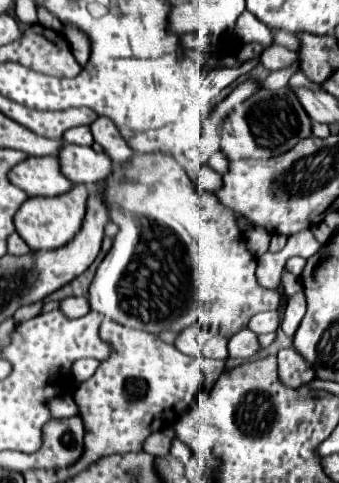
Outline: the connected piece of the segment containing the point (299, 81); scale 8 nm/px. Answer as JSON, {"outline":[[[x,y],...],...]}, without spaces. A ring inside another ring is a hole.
{"outline":[[[297,68],[297,70],[295,70],[295,74],[291,76],[291,80],[289,80],[289,87],[305,87],[312,90],[318,90],[321,88],[321,86],[313,84],[313,82],[309,82],[309,80],[305,78],[305,74],[301,72],[301,68]]]}

